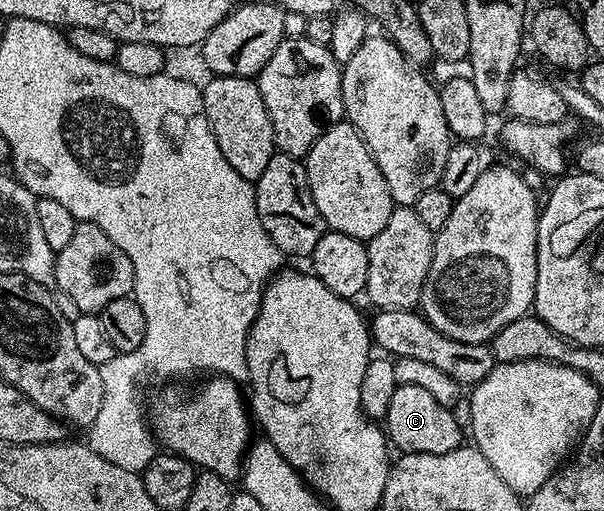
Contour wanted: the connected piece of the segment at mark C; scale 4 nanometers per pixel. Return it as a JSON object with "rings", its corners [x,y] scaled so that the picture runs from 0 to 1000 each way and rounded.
{"rings":[[[662,750],[654,755],[636,822],[636,841],[644,865],[661,885],[675,890],[682,886],[742,886],[748,879],[767,873],[768,867],[768,859],[765,859],[768,838],[755,828],[747,798],[728,793],[728,785],[722,785],[722,777],[712,775],[707,765],[695,761],[690,753]]]}

